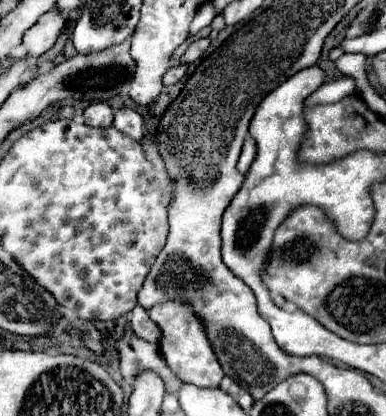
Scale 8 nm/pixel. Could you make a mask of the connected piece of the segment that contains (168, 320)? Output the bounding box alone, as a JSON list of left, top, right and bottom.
[150,299,224,387]

